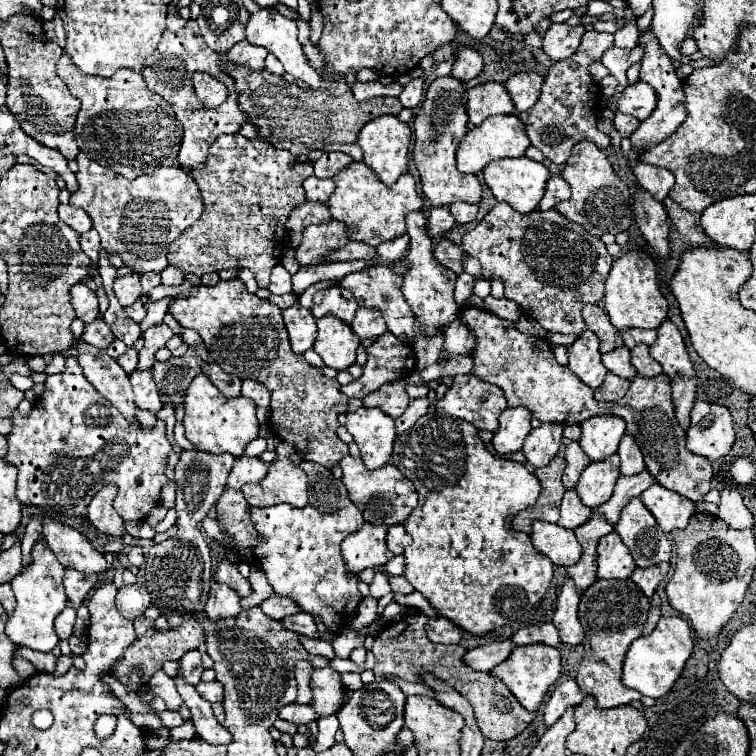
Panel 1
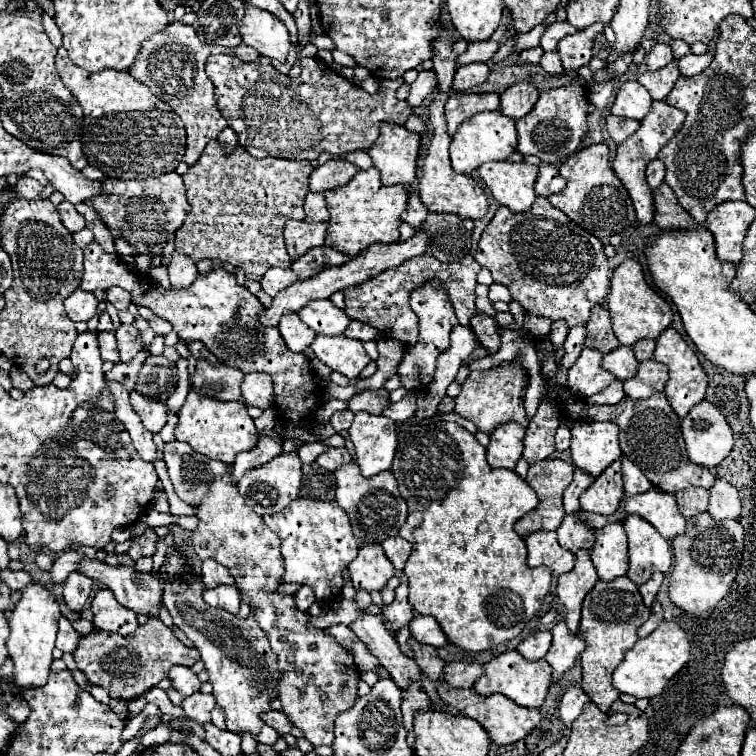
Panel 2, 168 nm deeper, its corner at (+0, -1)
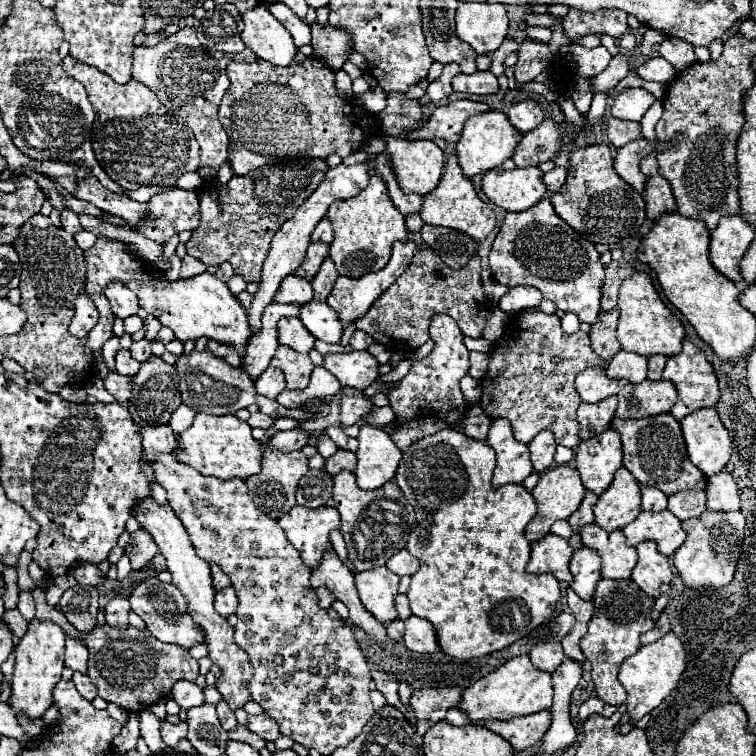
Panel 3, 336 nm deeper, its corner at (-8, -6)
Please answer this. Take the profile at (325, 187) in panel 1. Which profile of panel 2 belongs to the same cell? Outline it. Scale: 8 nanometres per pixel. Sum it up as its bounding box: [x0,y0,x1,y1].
[304,193,330,223]

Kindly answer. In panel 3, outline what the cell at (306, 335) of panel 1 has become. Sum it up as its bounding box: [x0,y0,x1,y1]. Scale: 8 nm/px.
[278,318,316,354]

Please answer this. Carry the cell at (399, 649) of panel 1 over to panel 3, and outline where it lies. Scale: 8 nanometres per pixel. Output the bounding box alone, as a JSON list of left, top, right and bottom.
[484,710,550,750]

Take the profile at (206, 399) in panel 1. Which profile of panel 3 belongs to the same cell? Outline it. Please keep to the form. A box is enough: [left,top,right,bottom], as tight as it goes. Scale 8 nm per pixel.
[178,412,262,480]

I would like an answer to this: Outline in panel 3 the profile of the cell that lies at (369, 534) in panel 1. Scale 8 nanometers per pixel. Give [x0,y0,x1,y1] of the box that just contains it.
[354,566,400,624]

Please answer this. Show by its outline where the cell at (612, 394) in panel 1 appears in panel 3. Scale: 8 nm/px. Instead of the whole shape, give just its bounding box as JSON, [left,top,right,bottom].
[578,398,618,438]

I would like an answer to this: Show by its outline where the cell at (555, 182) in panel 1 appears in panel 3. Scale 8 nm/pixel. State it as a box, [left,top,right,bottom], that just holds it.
[544,166,566,196]

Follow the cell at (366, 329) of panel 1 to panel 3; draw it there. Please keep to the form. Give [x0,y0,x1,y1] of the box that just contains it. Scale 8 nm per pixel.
[350,330,374,350]

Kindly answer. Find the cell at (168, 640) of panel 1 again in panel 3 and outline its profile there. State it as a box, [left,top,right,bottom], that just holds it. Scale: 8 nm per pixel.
[82,624,200,712]

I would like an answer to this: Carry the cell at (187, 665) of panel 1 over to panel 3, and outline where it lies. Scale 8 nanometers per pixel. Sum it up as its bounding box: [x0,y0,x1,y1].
[172,680,204,710]

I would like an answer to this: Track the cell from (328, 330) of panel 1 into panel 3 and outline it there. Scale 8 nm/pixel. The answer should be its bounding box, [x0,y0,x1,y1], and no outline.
[324,352,378,390]

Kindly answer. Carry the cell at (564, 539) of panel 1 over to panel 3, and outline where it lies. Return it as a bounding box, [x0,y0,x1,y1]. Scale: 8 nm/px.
[526,534,572,582]

